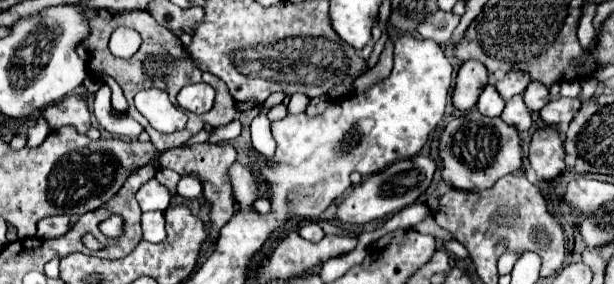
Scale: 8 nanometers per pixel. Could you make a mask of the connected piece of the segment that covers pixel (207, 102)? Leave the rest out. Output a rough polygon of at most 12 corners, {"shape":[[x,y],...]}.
{"shape":[[206,83],[186,85],[178,105],[206,113],[214,103],[214,89]]}

